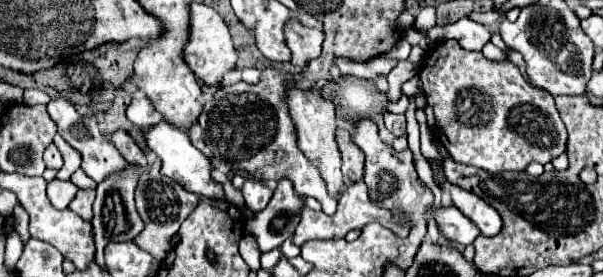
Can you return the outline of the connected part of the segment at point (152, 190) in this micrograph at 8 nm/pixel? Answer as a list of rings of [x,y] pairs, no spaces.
[[[157,159],[139,177],[139,185],[135,191],[135,203],[137,203],[139,217],[145,223],[145,229],[141,231],[141,235],[137,235],[135,243],[139,243],[139,247],[151,253],[155,259],[165,259],[165,255],[169,255],[169,251],[173,249],[169,243],[169,237],[173,237],[179,231],[181,223],[189,217],[199,197],[185,191],[181,185],[173,183],[169,177],[161,175],[159,169],[161,169],[161,161]]]

